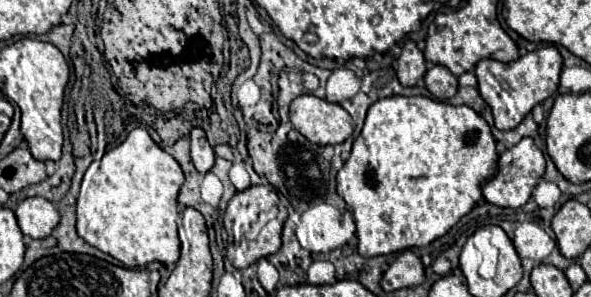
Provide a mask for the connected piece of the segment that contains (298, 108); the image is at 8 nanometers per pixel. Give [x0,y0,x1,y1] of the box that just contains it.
[291,93,355,145]

